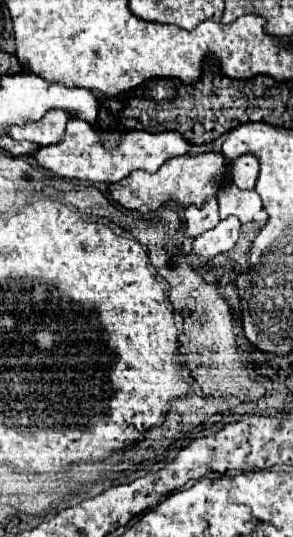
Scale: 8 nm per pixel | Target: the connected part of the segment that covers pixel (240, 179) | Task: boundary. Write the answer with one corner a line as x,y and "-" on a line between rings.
241,155
231,163
233,183
239,189
253,189
259,175
259,161
253,155

